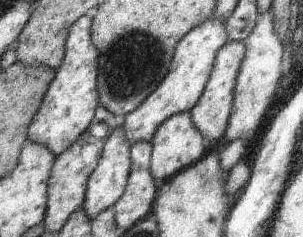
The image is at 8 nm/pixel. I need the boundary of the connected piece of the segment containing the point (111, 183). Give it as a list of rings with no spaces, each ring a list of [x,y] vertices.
[[[119,125],[109,137],[99,166],[88,182],[88,194],[84,204],[92,219],[114,207],[123,197],[132,174],[132,142]]]

